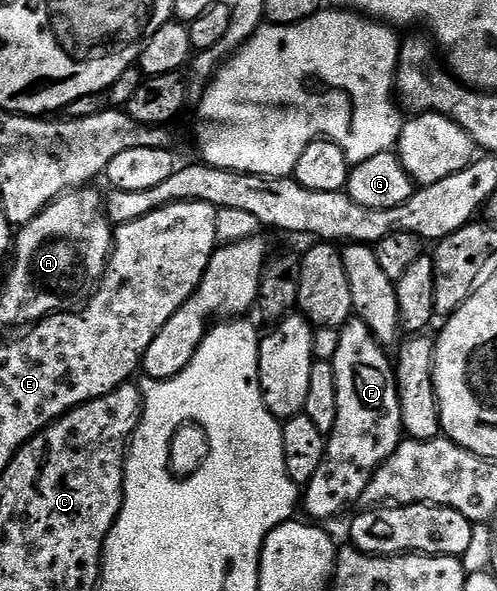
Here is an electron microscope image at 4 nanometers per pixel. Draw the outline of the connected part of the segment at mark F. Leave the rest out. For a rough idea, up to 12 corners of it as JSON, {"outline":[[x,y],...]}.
{"outline":[[362,320],[330,360],[338,417],[302,491],[312,521],[355,504],[402,442],[393,360]]}

